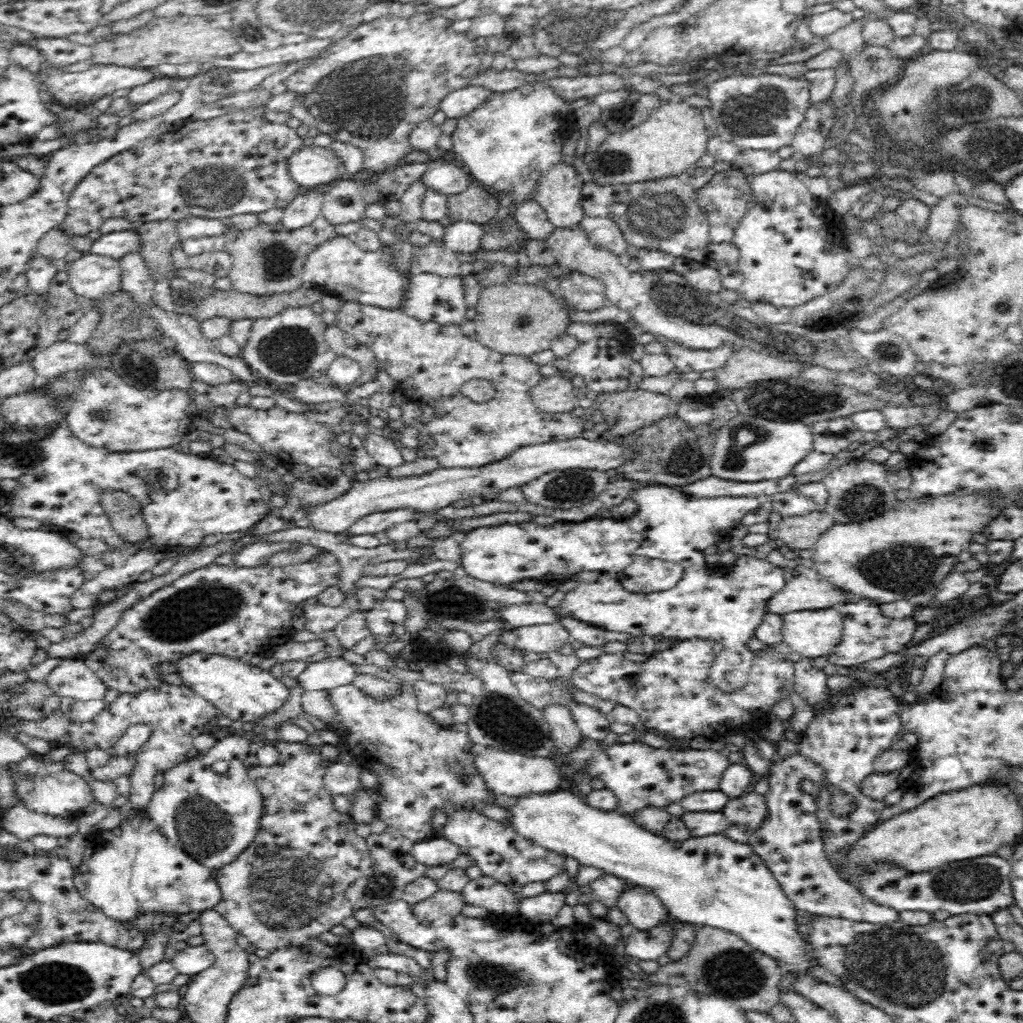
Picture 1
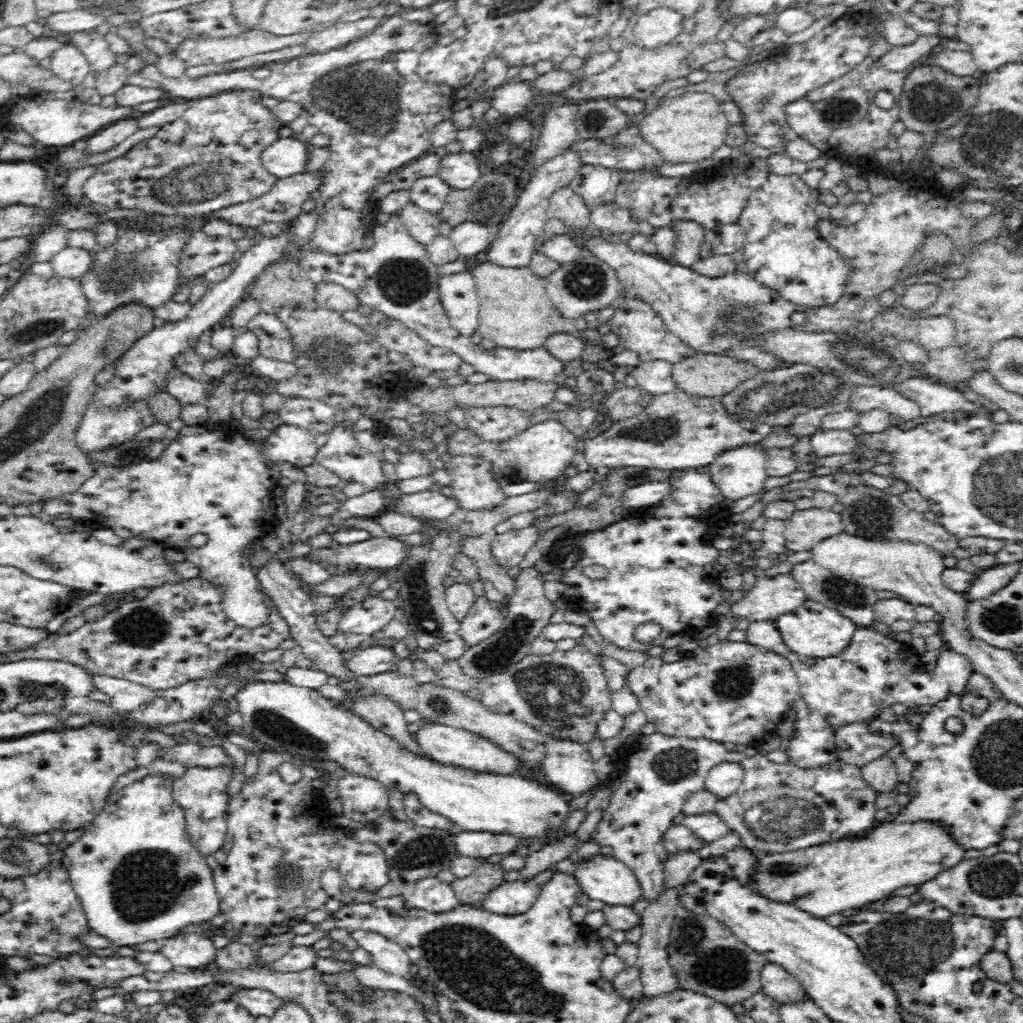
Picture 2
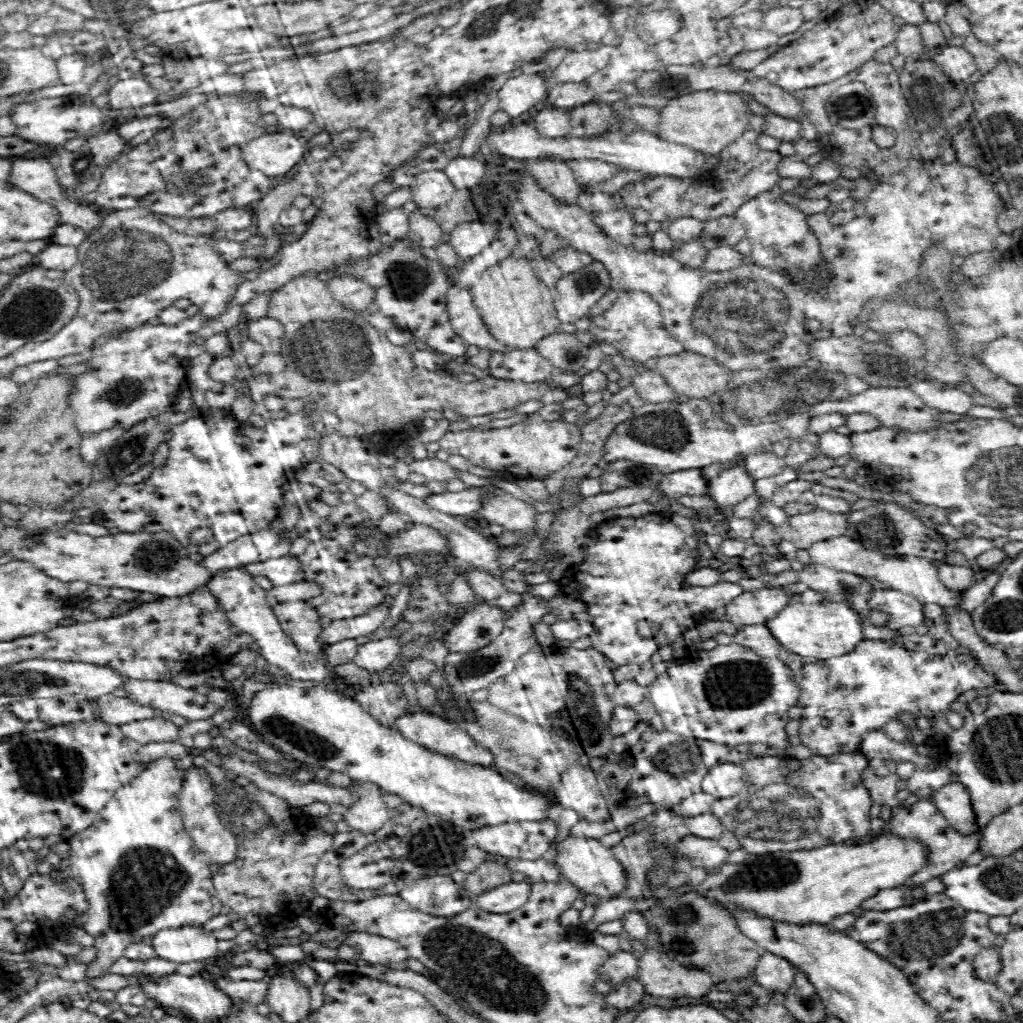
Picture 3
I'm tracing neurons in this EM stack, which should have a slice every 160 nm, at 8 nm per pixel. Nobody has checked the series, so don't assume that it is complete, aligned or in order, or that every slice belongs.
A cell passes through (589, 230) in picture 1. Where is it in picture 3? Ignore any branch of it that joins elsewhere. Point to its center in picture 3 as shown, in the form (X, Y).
(588, 172)

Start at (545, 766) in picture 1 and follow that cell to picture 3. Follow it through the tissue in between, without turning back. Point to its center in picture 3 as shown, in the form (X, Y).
(430, 732)

